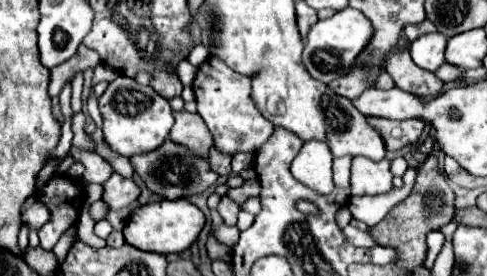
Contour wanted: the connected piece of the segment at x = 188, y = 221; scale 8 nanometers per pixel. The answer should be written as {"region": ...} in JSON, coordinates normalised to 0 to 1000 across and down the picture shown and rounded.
{"region":[[[363,721],[363,728],[318,728],[318,736],[302,736],[294,750],[281,750],[269,786],[257,808],[253,851],[257,873],[290,909],[314,909],[314,917],[372,917],[380,902],[388,902],[413,830],[421,822],[421,779],[409,750],[400,750],[392,728],[384,721]]]}

